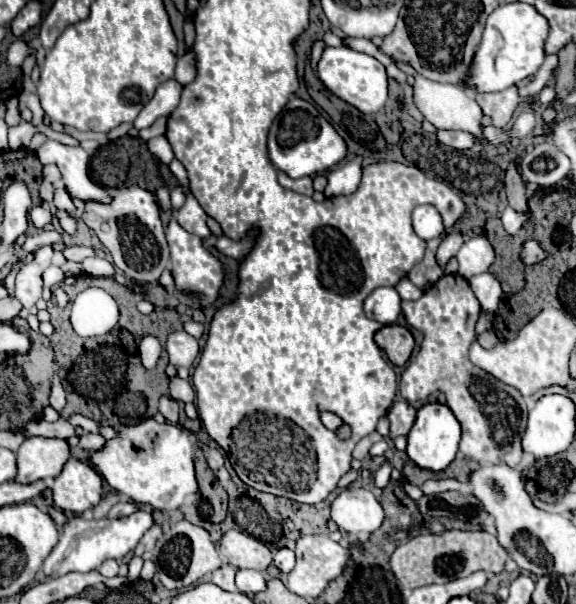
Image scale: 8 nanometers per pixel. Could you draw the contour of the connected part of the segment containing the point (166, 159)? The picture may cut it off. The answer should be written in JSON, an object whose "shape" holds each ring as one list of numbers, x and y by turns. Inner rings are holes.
{"shape":[[165,135,149,140,147,146,156,158,166,165,169,165,174,159,174,153]]}

